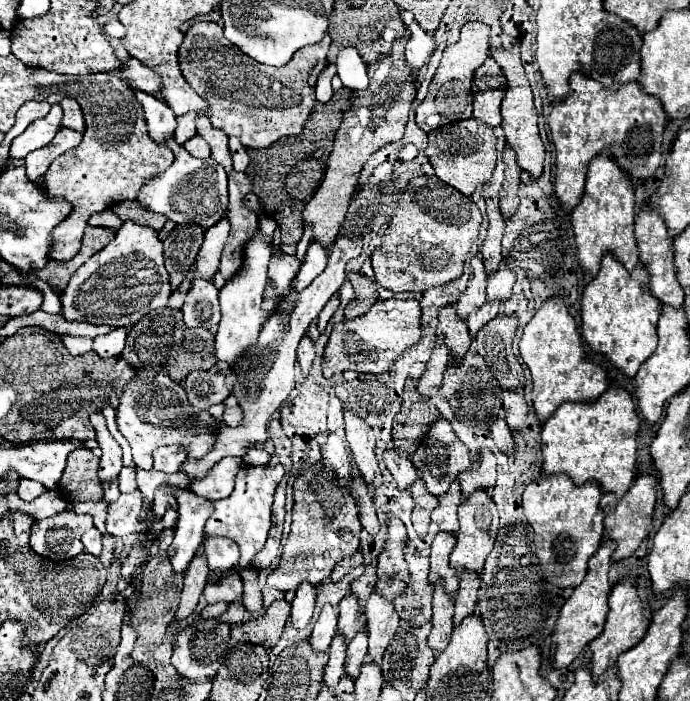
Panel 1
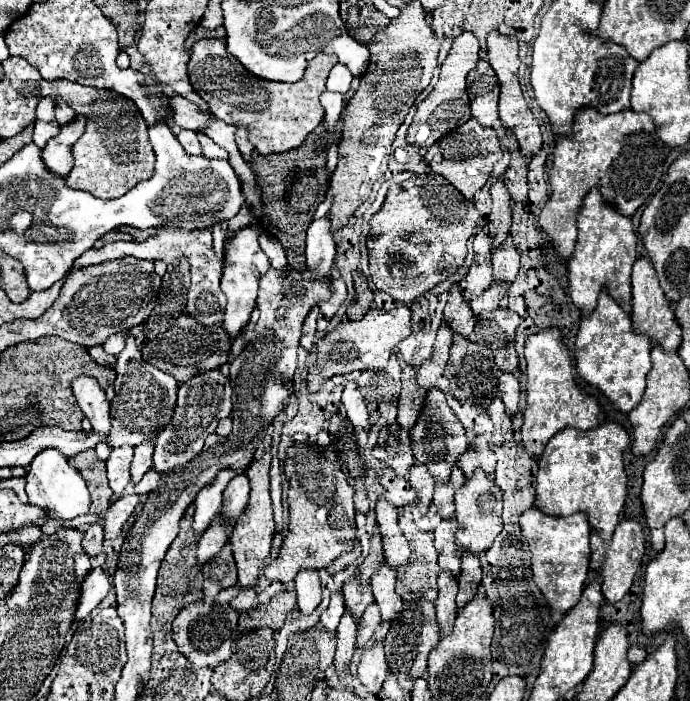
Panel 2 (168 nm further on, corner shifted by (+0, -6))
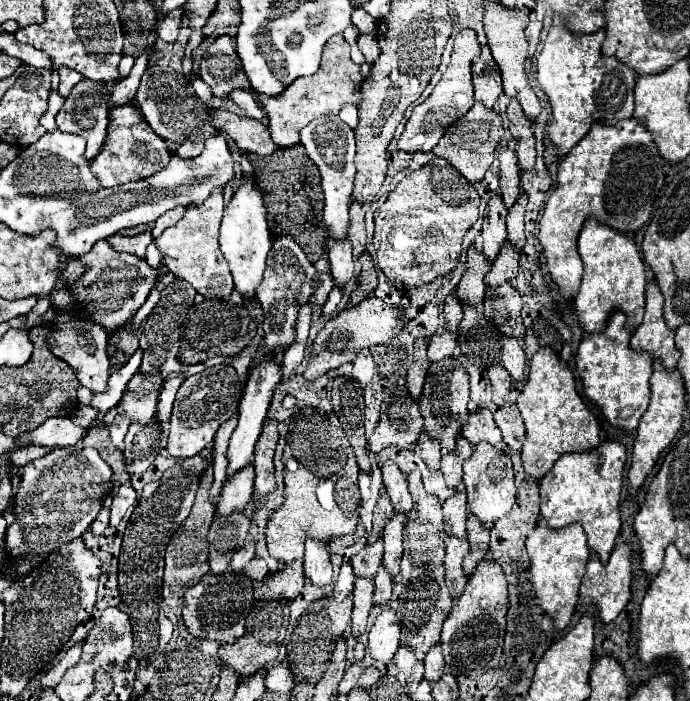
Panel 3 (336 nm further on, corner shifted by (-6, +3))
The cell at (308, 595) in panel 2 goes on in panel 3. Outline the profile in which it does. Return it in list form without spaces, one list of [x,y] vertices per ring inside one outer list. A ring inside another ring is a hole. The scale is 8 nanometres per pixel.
[[[308,538],[306,554],[304,554],[304,574],[316,586],[330,584],[332,564],[330,564],[330,552],[328,552],[326,542],[318,542],[314,538]]]

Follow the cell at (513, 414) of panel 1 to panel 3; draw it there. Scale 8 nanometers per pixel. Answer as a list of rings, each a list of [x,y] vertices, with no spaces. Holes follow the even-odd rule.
[[[508,338],[502,346],[502,356],[500,356],[502,366],[510,372],[514,380],[524,378],[524,366],[526,366],[526,354],[522,344],[516,338]]]

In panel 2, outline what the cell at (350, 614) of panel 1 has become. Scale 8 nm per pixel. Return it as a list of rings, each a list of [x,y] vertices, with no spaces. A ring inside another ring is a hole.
[[[352,577],[344,583],[344,601],[346,609],[352,613],[354,619],[360,619],[362,613],[374,603],[374,597],[370,595],[370,583],[362,581],[358,577]]]

